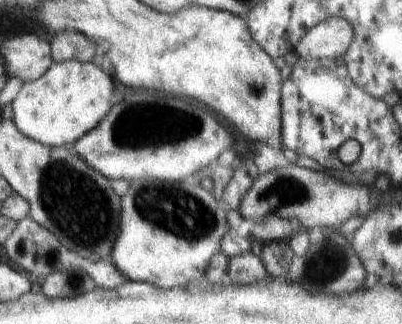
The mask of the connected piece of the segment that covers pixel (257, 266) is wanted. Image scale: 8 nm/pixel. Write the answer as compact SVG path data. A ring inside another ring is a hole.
M248 252L239 256L229 258L226 278L227 282L234 285L250 285L258 283L269 277L261 258Z

